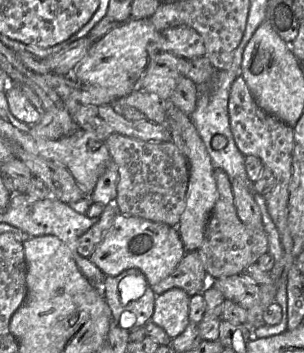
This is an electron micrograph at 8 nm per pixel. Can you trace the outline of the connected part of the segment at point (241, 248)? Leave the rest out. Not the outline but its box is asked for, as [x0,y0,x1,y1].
[198,169,269,279]

